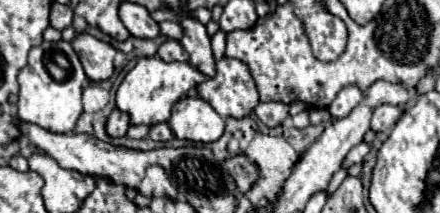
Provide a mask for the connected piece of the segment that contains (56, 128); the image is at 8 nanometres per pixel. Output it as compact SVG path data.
M42 41L30 49L28 65L18 75L18 119L36 123L54 133L70 133L82 113L82 91L90 83L68 41Z

